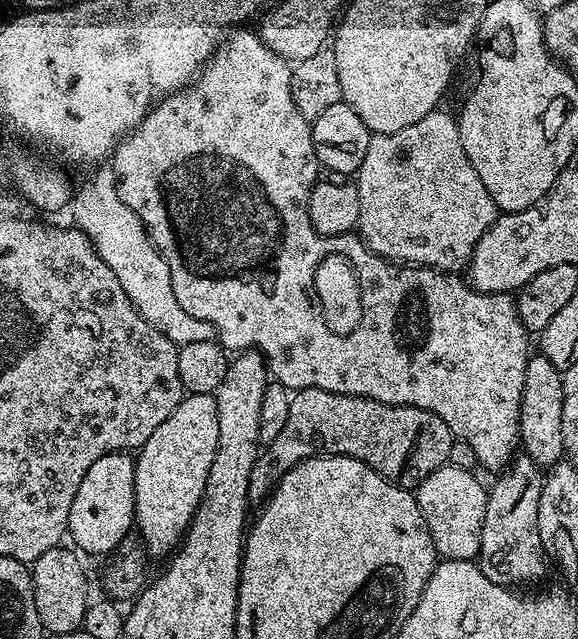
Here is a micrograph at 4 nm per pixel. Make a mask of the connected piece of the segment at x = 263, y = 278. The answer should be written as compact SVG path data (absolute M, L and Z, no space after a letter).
M246 27L227 32L218 42L210 60L202 66L197 78L175 93L167 93L151 108L145 119L114 146L112 168L120 199L132 207L132 211L136 211L164 263L168 263L172 291L176 291L180 307L184 307L188 315L196 315L196 319L212 323L217 334L216 340L223 349L261 353L266 359L269 376L291 391L319 389L376 399L389 405L411 405L432 411L440 415L444 423L448 423L457 440L466 441L468 447L476 451L476 459L483 470L505 469L514 460L520 445L520 399L524 391L526 362L532 356L530 345L526 342L528 332L518 313L517 300L509 293L481 293L450 271L433 267L403 267L384 257L377 257L370 252L361 236L354 233L325 237L315 231L308 219L306 200L310 198L311 187L319 180L320 166L314 154L311 122L300 115L292 99L291 68L291 62L276 55L276 51L259 40L255 32L250 30L249 33Z

